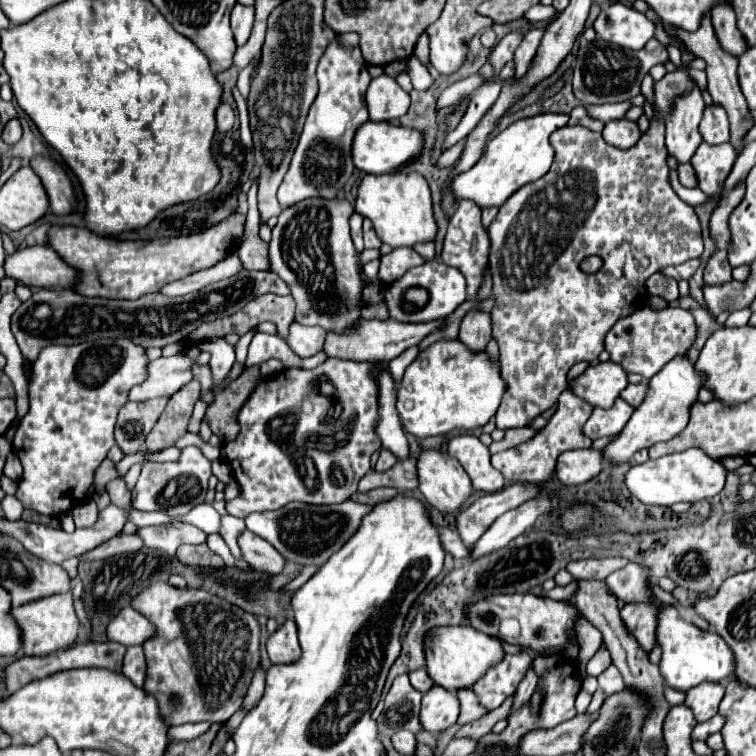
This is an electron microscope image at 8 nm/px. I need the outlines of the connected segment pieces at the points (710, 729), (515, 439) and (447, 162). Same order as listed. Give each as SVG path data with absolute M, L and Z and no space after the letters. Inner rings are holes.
M716 715L716 717L712 717L712 719L704 721L704 723L698 723L698 725L694 727L694 731L692 731L692 739L696 739L696 741L698 741L698 739L700 739L700 741L706 741L712 733L720 731L722 725L724 725L724 719L722 719L720 715Z
M530 427L507 429L505 431L504 439L498 442L492 442L492 444L488 447L489 451L491 454L495 454L512 447L516 447L516 445L524 443L524 441L534 437L537 432L538 429Z
M463 138L456 145L445 151L437 160L438 167L448 167L453 165L459 158L461 152L463 151L466 143L466 138Z

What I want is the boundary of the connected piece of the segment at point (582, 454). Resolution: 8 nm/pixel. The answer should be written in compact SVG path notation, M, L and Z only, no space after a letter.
M592 449L564 451L556 461L554 477L564 487L574 487L596 477L602 471L602 467L604 467L604 459L600 457L600 451L592 451Z

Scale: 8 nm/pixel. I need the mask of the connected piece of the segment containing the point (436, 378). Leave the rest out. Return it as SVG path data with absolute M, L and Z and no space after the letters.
M438 341L438 343L430 345L426 351L422 351L414 359L414 363L406 369L404 379L400 383L396 409L398 409L404 429L408 433L412 433L418 439L428 439L428 437L436 437L436 435L446 435L456 429L468 431L468 429L486 425L490 421L490 417L496 413L504 391L506 391L506 385L504 385L504 379L500 377L500 369L498 369L498 365L490 363L490 357L486 351L472 353L460 341Z

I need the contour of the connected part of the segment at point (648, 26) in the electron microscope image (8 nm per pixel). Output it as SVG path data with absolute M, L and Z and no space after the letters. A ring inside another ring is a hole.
M622 3L604 7L594 21L594 31L600 39L612 41L620 47L642 49L654 37L656 25L644 13L630 9Z

